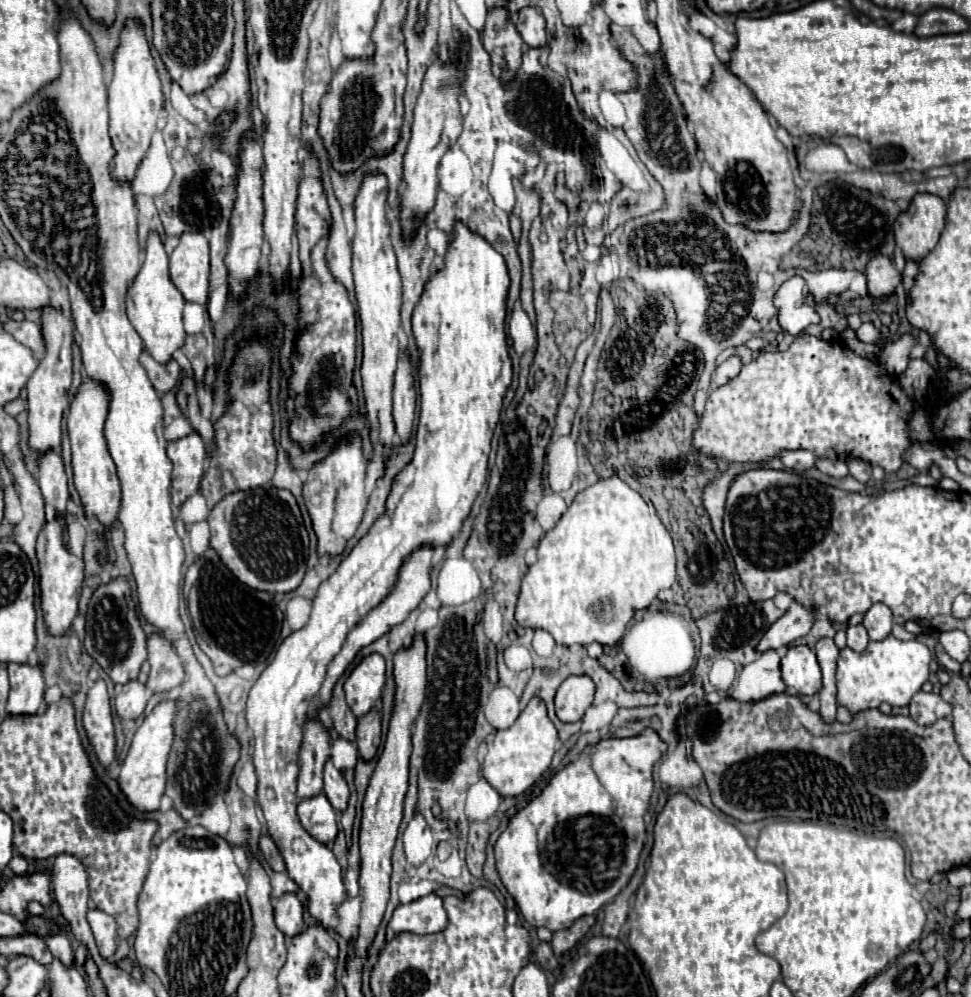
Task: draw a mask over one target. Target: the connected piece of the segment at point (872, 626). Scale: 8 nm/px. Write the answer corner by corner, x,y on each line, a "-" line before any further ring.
874,604
866,614
864,614
864,628
868,630
870,640
884,640
894,622
892,622
892,612
886,604

